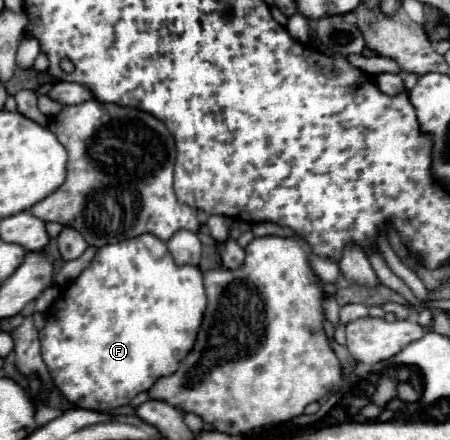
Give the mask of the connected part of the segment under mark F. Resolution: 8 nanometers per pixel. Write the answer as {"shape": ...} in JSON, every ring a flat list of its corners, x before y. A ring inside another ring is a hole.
{"shape":[[144,233,144,235,138,235,134,239,126,239,126,241,120,241,120,243,114,243,114,245,106,245,106,247,102,247,102,249,96,251,92,263,66,289,66,293,62,295,62,299,58,299,54,303,46,327,40,331,40,335,42,335,40,337,40,343,42,343,42,359,44,359,48,371,50,371,52,379,54,379,54,385,58,387,58,383,60,383,60,393,70,403,74,403,76,407,82,407,82,409,90,409,90,411,104,413,104,411,110,411,110,409,128,405,138,393,148,391,158,377,164,377,164,375,174,373,174,369,178,367,178,363,186,357,186,353,192,349,192,345,196,341,196,333,200,329,204,309,206,309,206,293,204,293,204,285,202,285,202,271,198,267,190,267,190,265,178,267,172,261,172,255,170,255,166,243,160,241,158,237,150,235,150,233]]}

